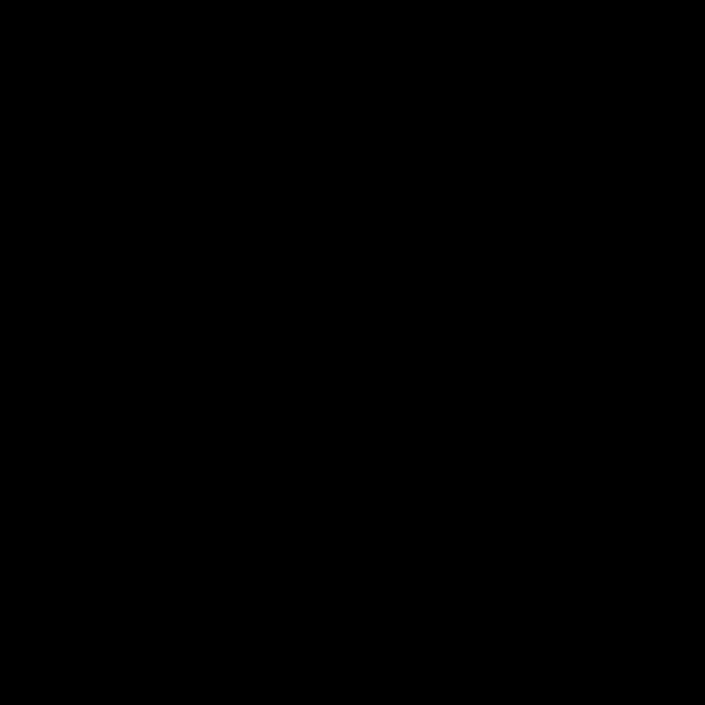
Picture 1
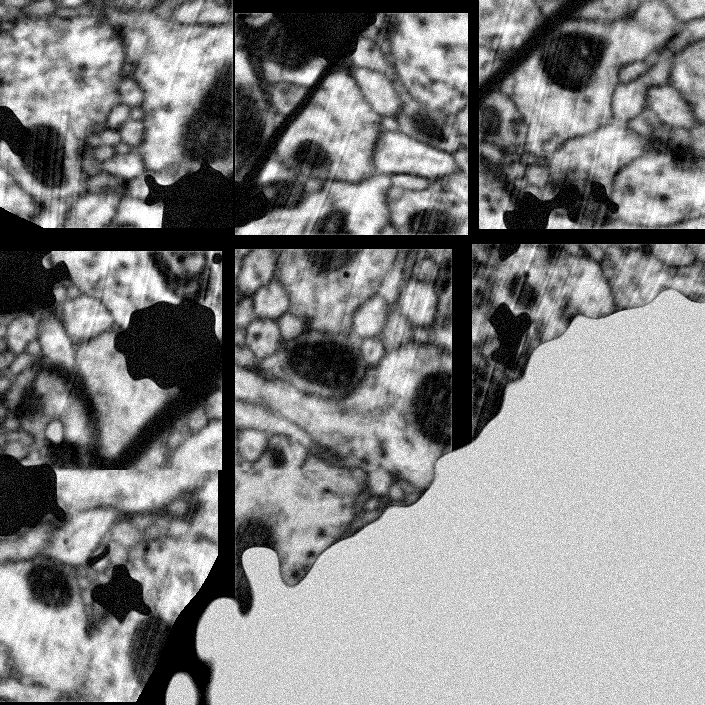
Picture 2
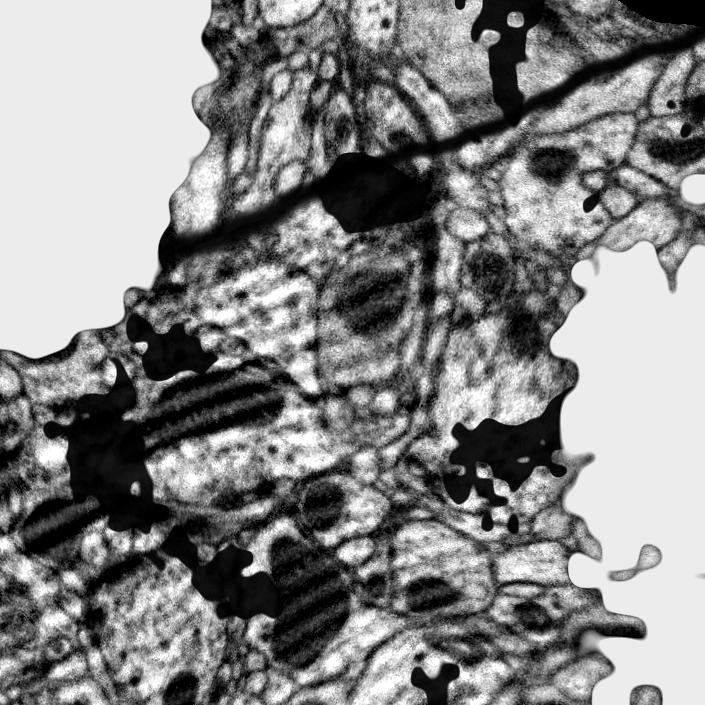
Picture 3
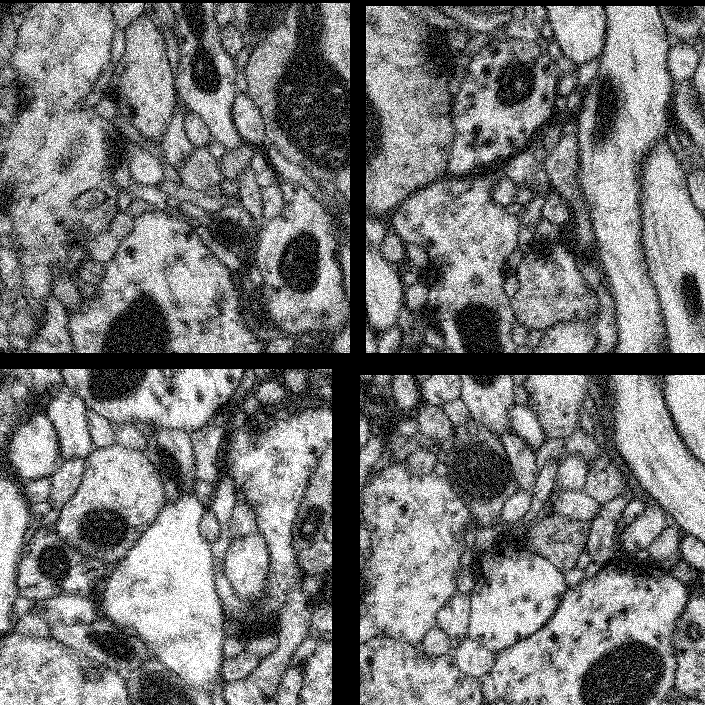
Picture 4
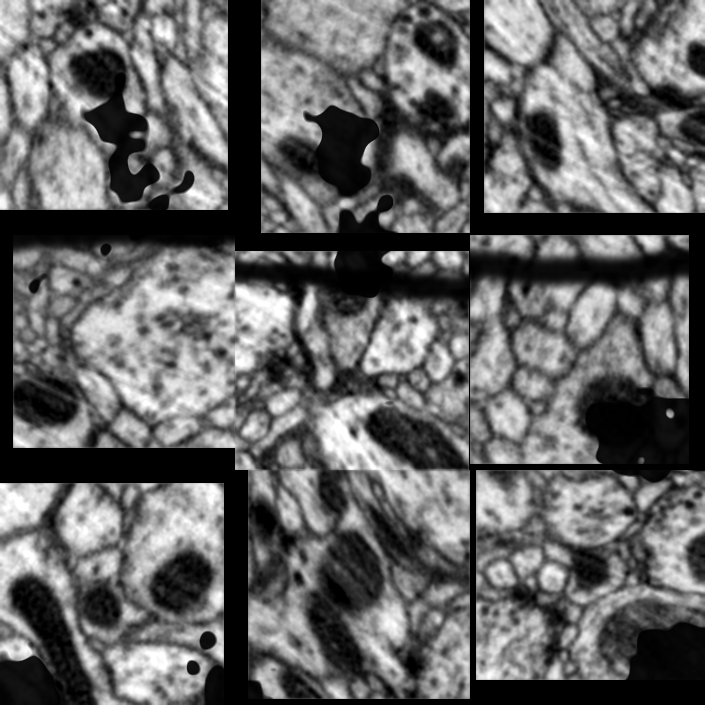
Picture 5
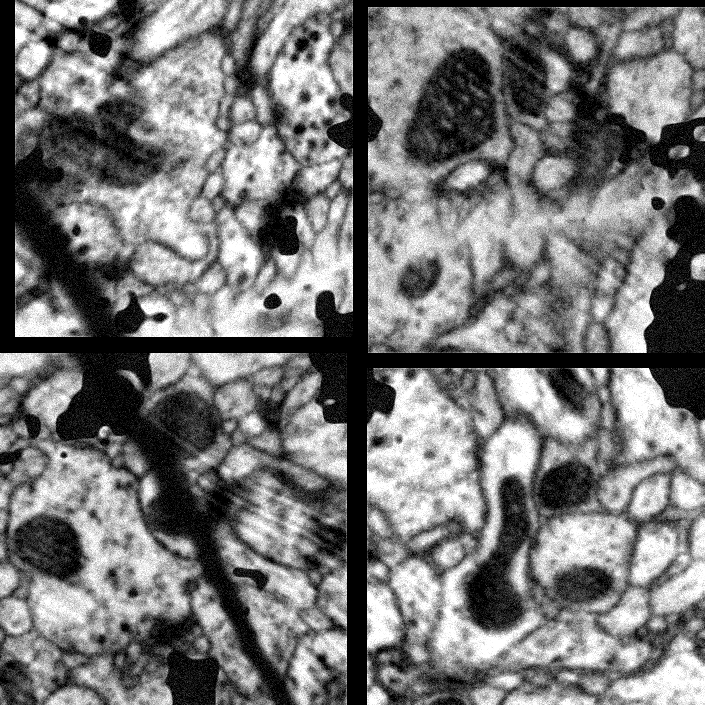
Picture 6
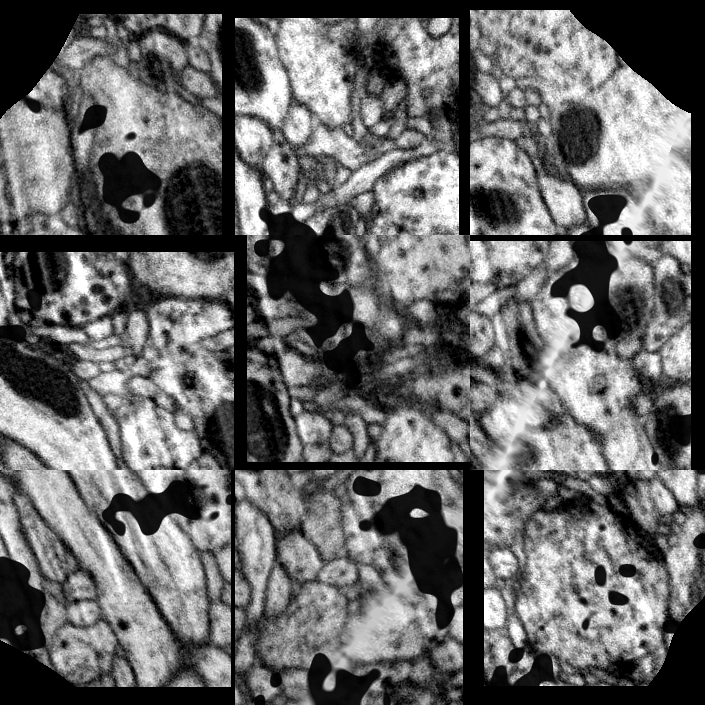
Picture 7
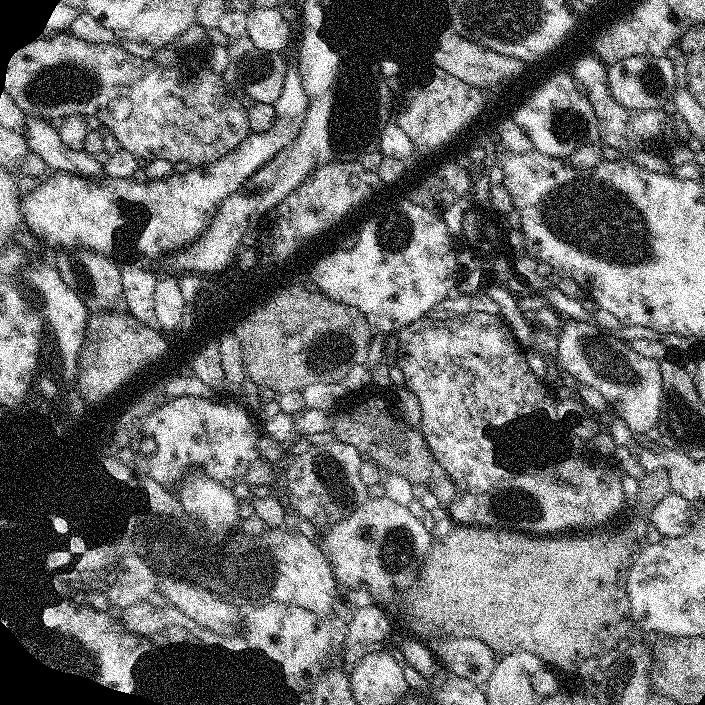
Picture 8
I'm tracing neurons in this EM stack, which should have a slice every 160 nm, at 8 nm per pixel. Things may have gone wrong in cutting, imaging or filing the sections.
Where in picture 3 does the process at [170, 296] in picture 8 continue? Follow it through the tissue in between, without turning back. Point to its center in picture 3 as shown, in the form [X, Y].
[354, 552]

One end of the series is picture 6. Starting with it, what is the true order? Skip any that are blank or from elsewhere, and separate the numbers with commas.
6, 4, 7, 5, 3, 2, 8

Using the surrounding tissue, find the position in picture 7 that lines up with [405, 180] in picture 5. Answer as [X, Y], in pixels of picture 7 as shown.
[161, 297]

